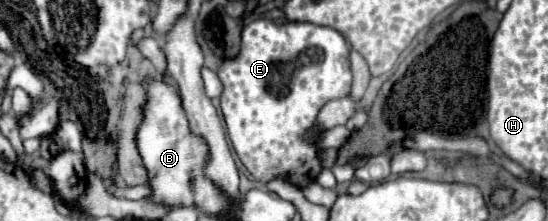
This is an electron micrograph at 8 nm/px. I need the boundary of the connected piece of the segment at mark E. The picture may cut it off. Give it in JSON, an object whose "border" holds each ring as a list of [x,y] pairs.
{"border":[[[256,19],[244,27],[242,49],[234,59],[220,61],[218,77],[224,85],[224,91],[220,95],[220,107],[228,127],[230,141],[240,161],[254,175],[254,179],[262,183],[282,179],[300,189],[316,181],[318,173],[322,171],[318,147],[320,131],[316,127],[316,117],[328,101],[346,97],[350,93],[352,71],[348,53],[350,47],[346,39],[332,27],[292,21],[276,25],[274,21],[268,19]]]}

